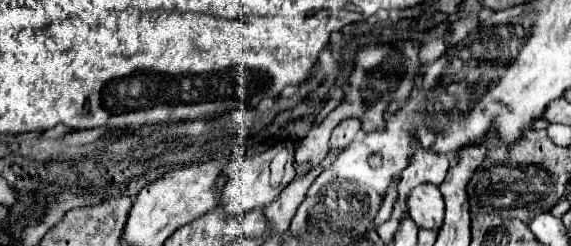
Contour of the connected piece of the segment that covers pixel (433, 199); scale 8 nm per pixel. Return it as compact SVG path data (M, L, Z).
M420 184L410 190L408 212L420 228L440 228L444 220L444 198L436 184Z

